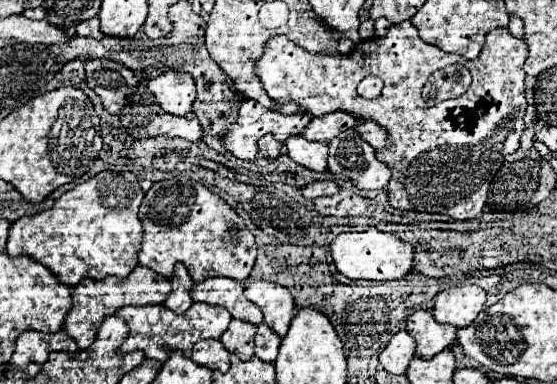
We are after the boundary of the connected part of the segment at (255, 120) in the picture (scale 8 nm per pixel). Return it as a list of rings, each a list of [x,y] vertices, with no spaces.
[[[241,100],[241,102],[239,102],[239,116],[237,116],[237,122],[231,126],[231,130],[227,132],[225,148],[231,150],[237,158],[253,160],[255,154],[257,154],[257,146],[255,146],[255,142],[257,142],[261,136],[265,136],[265,134],[273,134],[275,138],[279,138],[279,142],[285,142],[289,136],[299,136],[299,134],[303,134],[303,130],[307,128],[309,120],[311,120],[309,114],[283,116],[281,112],[267,110],[267,108],[259,106],[259,102],[255,102],[255,100]]]

